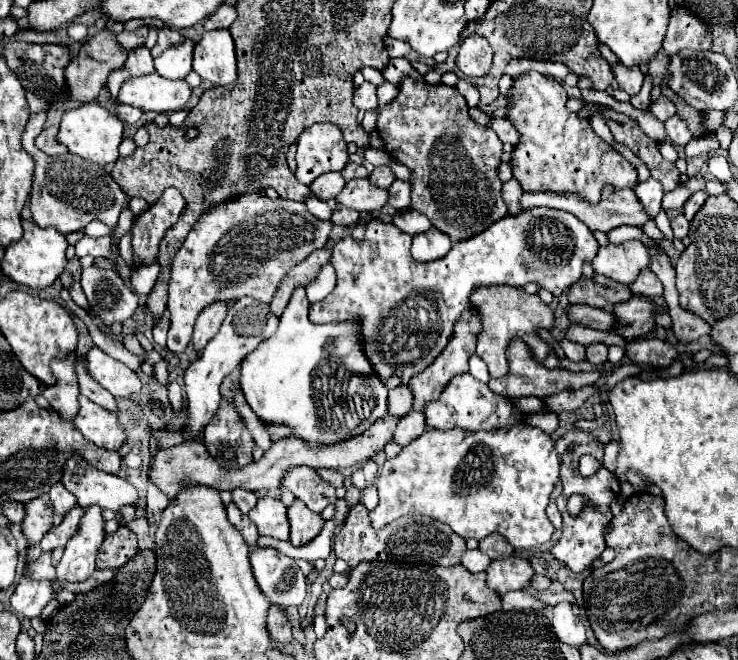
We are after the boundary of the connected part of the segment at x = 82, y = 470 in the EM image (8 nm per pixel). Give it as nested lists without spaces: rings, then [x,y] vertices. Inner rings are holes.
[[[82,457],[74,463],[66,463],[62,483],[66,489],[70,489],[72,495],[78,497],[80,507],[100,505],[102,509],[118,511],[120,507],[136,505],[138,501],[134,485],[118,475],[96,469]]]

